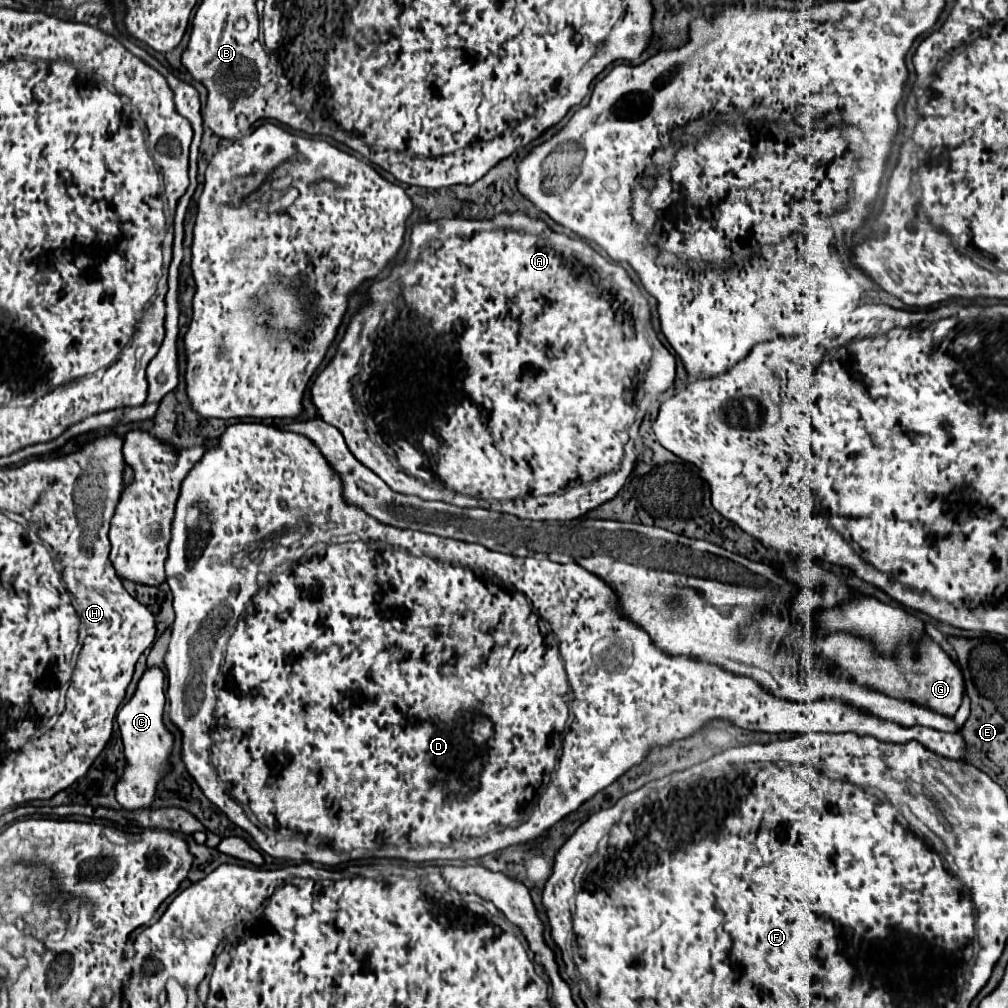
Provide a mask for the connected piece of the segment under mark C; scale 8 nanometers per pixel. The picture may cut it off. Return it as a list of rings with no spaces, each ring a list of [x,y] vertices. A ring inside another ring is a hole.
[[[159,668],[145,670],[143,678],[139,680],[135,696],[121,708],[117,714],[127,768],[123,780],[117,784],[117,800],[125,810],[149,808],[155,796],[157,782],[161,780],[163,772],[169,768],[169,754],[173,748],[173,736],[163,726],[163,708],[165,708],[165,694],[163,694],[165,676]]]

